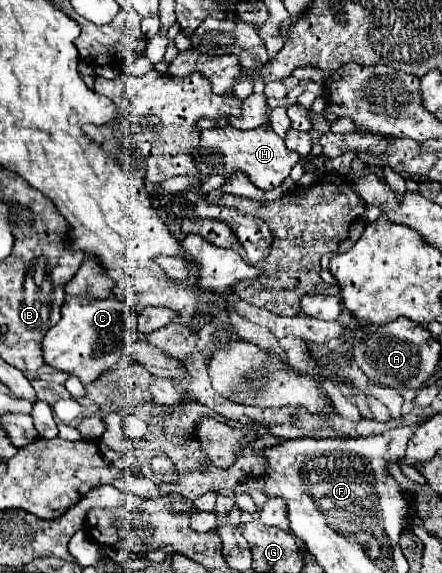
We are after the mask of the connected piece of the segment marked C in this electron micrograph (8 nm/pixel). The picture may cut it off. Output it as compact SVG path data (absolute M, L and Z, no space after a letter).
M115 296L85 298L85 302L67 298L61 308L61 320L43 338L43 358L47 364L75 374L83 384L89 384L109 370L109 366L115 366L123 358L123 348L137 340L139 332L137 324L133 324L133 308L127 302Z

